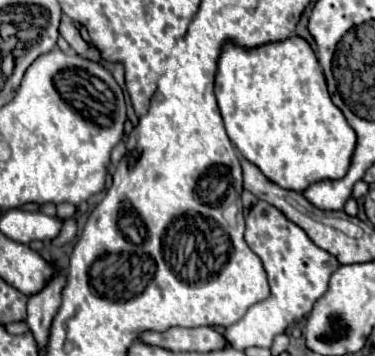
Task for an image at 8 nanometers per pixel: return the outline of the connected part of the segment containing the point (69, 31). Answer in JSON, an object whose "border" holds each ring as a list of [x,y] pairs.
{"border":[[[62,17],[60,21],[60,35],[68,41],[68,45],[80,55],[80,57],[86,57],[86,59],[92,59],[92,61],[98,61],[98,63],[104,63],[98,49],[94,47],[88,47],[88,43],[84,43],[84,39],[80,37],[78,29],[74,27],[74,23],[68,19],[68,17]]]}

